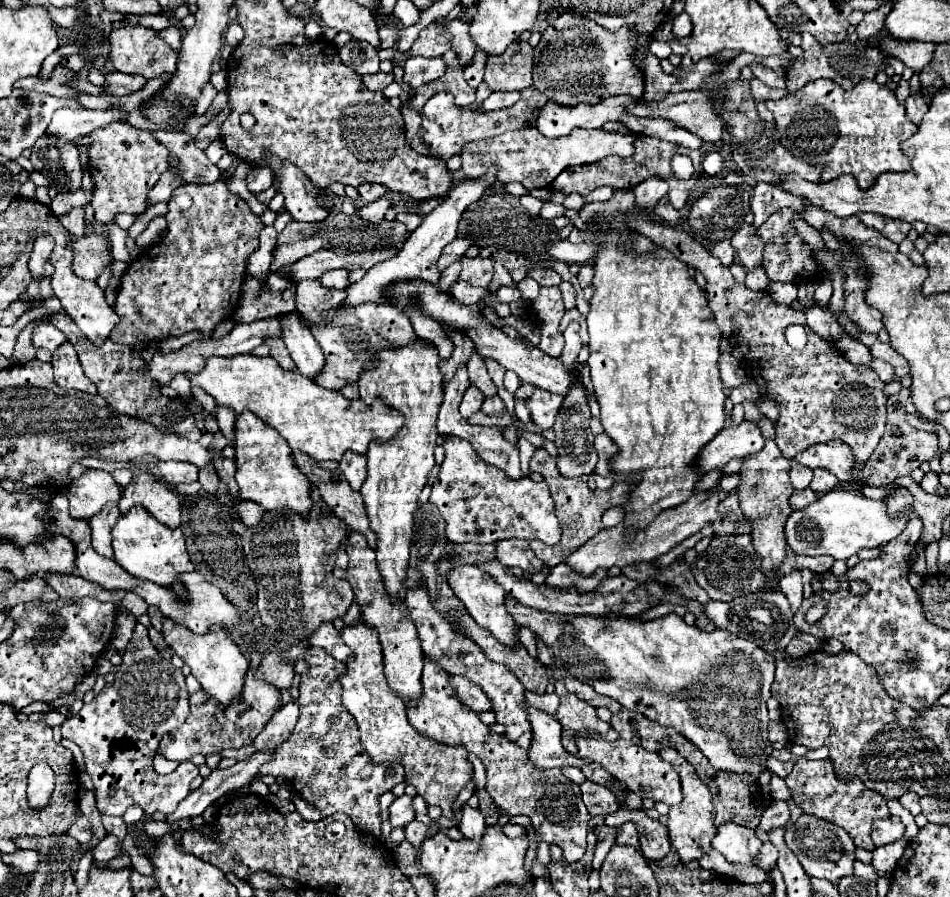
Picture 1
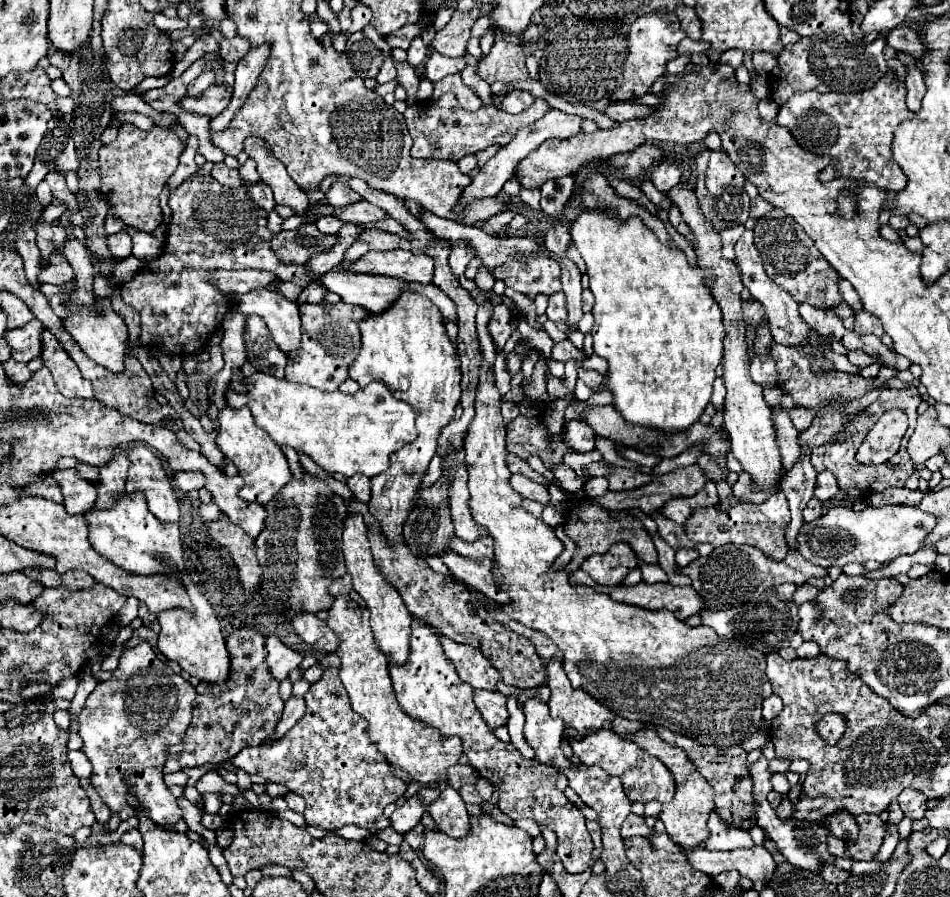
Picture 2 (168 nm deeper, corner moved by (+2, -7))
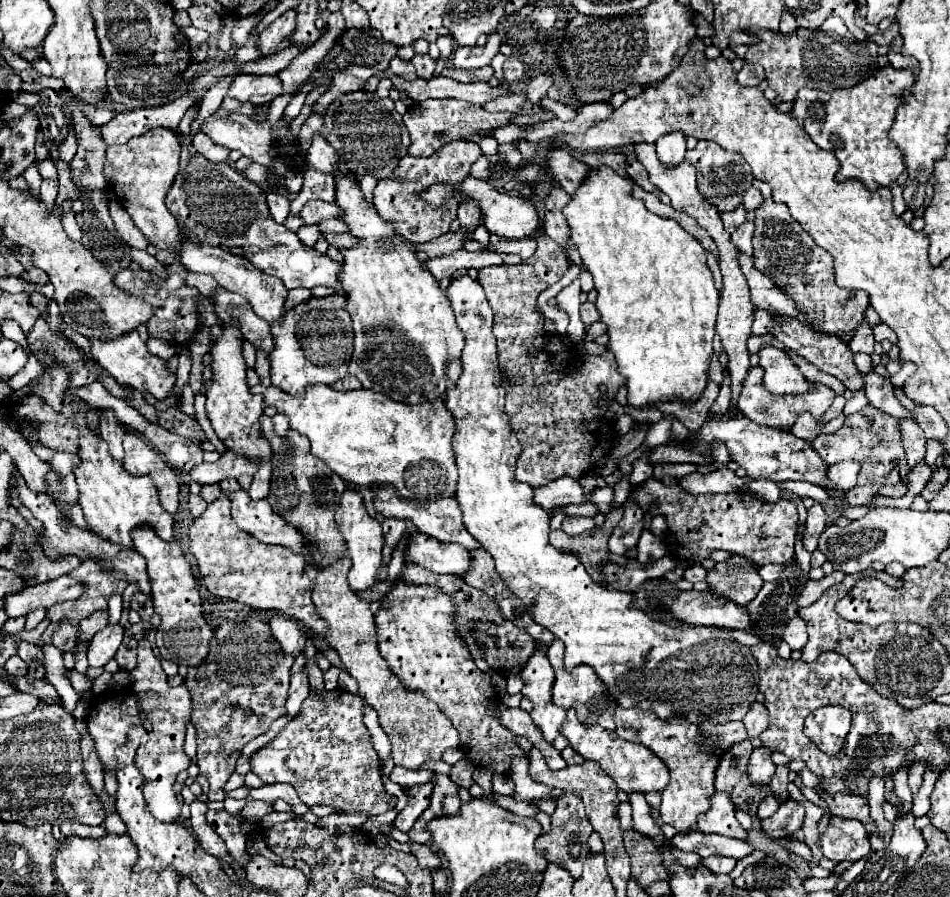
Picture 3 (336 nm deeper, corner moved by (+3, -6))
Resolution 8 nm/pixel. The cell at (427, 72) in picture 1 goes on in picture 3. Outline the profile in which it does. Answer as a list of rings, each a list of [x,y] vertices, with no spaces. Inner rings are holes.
[[[492,33],[488,35],[488,41],[484,47],[458,47],[450,63],[462,69],[478,69],[478,67],[490,65],[494,55],[500,53],[502,43],[504,43],[504,37],[500,33]]]

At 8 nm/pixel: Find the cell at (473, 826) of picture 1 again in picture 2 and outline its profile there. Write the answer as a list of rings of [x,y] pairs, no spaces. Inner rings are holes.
[[[447,786],[441,796],[427,808],[441,832],[451,838],[463,838],[471,832],[471,818],[467,814],[465,802],[451,786]]]

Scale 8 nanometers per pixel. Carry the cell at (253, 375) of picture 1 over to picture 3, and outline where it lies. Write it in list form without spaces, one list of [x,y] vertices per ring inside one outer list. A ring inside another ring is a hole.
[[[261,383],[250,388],[253,394],[264,395],[266,405],[274,405],[278,413],[284,413],[290,419],[290,427],[306,435],[312,443],[312,453],[326,461],[326,465],[338,473],[346,483],[354,485],[392,485],[396,493],[414,499],[414,501],[438,501],[452,497],[458,483],[458,469],[454,461],[454,451],[450,449],[450,437],[454,433],[454,417],[446,409],[444,401],[428,401],[422,405],[406,405],[392,401],[382,393],[370,389],[358,391],[334,391],[326,385],[308,385],[304,393],[290,395],[280,387],[265,387]]]

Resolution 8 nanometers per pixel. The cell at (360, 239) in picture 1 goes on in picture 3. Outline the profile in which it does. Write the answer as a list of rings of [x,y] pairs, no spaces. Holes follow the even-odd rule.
[[[190,271],[190,273],[186,275],[186,285],[198,289],[200,295],[204,295],[204,297],[210,299],[210,297],[214,295],[216,281],[214,281],[214,277],[210,277],[210,275],[200,275],[200,273],[192,273],[192,271]]]

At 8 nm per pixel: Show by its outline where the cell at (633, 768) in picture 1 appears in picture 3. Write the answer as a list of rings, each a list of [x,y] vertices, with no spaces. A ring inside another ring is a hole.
[[[568,709],[568,717],[560,729],[560,735],[564,735],[570,741],[570,747],[580,753],[588,761],[600,763],[600,767],[616,781],[616,785],[626,793],[648,793],[648,791],[662,791],[664,785],[668,785],[668,767],[660,757],[656,757],[648,747],[630,743],[622,737],[618,737],[614,731],[606,731],[600,725],[584,725],[578,721],[574,709]]]

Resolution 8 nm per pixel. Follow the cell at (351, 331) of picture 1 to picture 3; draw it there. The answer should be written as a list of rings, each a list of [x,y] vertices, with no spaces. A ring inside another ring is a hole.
[[[334,293],[328,297],[310,297],[298,307],[286,311],[286,317],[282,317],[278,325],[272,325],[270,333],[274,339],[274,351],[268,357],[270,379],[276,387],[288,393],[302,393],[306,385],[332,385],[348,375],[354,335],[344,295]]]

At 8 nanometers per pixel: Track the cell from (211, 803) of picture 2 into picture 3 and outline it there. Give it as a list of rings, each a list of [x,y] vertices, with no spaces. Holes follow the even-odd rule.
[[[262,619],[222,621],[210,641],[206,661],[190,667],[186,689],[192,697],[192,721],[196,725],[198,767],[208,779],[208,801],[224,801],[224,783],[234,773],[242,747],[266,733],[272,721],[286,715],[290,667],[294,657],[286,655]]]

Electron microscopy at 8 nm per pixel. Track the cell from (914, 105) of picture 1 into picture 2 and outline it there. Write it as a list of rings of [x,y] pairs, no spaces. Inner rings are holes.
[[[897,52],[897,58],[907,66],[907,80],[905,80],[905,86],[907,86],[907,108],[917,114],[921,110],[921,100],[925,96],[925,82],[923,82],[923,74],[915,68],[915,58],[909,56],[909,54],[903,54],[903,52]]]

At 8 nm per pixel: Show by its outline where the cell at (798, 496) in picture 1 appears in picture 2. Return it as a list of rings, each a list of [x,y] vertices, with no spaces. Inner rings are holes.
[[[811,498],[803,510],[803,518],[805,522],[811,522],[815,518],[819,518],[819,514],[823,514],[823,504],[817,498]]]

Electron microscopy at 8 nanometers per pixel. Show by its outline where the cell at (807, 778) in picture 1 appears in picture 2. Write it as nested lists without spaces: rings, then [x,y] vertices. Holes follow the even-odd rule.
[[[839,810],[835,814],[829,814],[825,818],[821,818],[821,824],[831,830],[833,836],[845,840],[845,842],[855,842],[859,836],[859,824],[855,820],[853,814],[849,814],[847,810]]]

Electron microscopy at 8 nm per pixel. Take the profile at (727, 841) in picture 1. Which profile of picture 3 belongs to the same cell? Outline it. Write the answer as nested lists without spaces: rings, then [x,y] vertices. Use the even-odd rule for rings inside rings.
[[[716,791],[710,797],[710,809],[698,817],[698,827],[702,833],[716,833],[734,839],[746,839],[746,829],[734,817],[734,803],[730,795]]]

